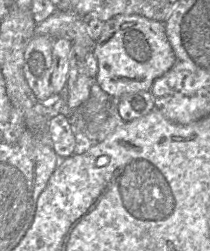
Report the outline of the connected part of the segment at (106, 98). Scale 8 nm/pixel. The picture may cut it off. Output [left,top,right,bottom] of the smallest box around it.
[66,82,122,144]

